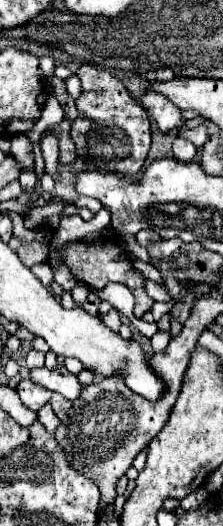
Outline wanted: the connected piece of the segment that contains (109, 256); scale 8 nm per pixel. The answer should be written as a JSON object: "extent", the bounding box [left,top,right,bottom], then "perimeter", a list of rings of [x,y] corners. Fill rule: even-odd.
{"extent":[62,240,154,318],"perimeter":[[[100,240],[96,244],[84,244],[84,242],[72,242],[66,244],[64,252],[62,252],[62,260],[68,264],[68,268],[72,270],[72,274],[82,282],[88,284],[92,288],[104,288],[108,282],[122,282],[124,286],[128,286],[128,290],[134,294],[136,298],[136,306],[134,306],[134,314],[136,318],[140,318],[144,312],[148,312],[154,304],[154,300],[144,292],[144,276],[140,272],[136,272],[128,260],[128,254],[124,248],[120,248],[116,242],[112,240]]]}

